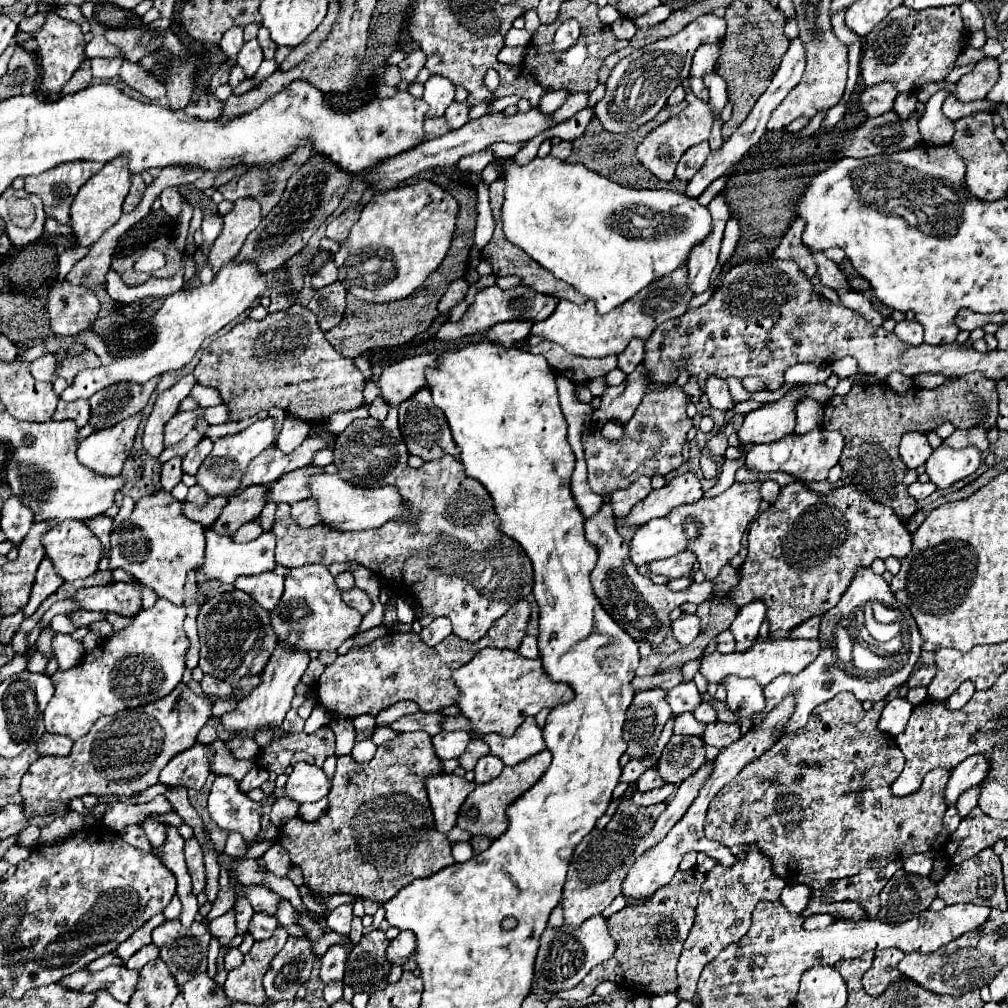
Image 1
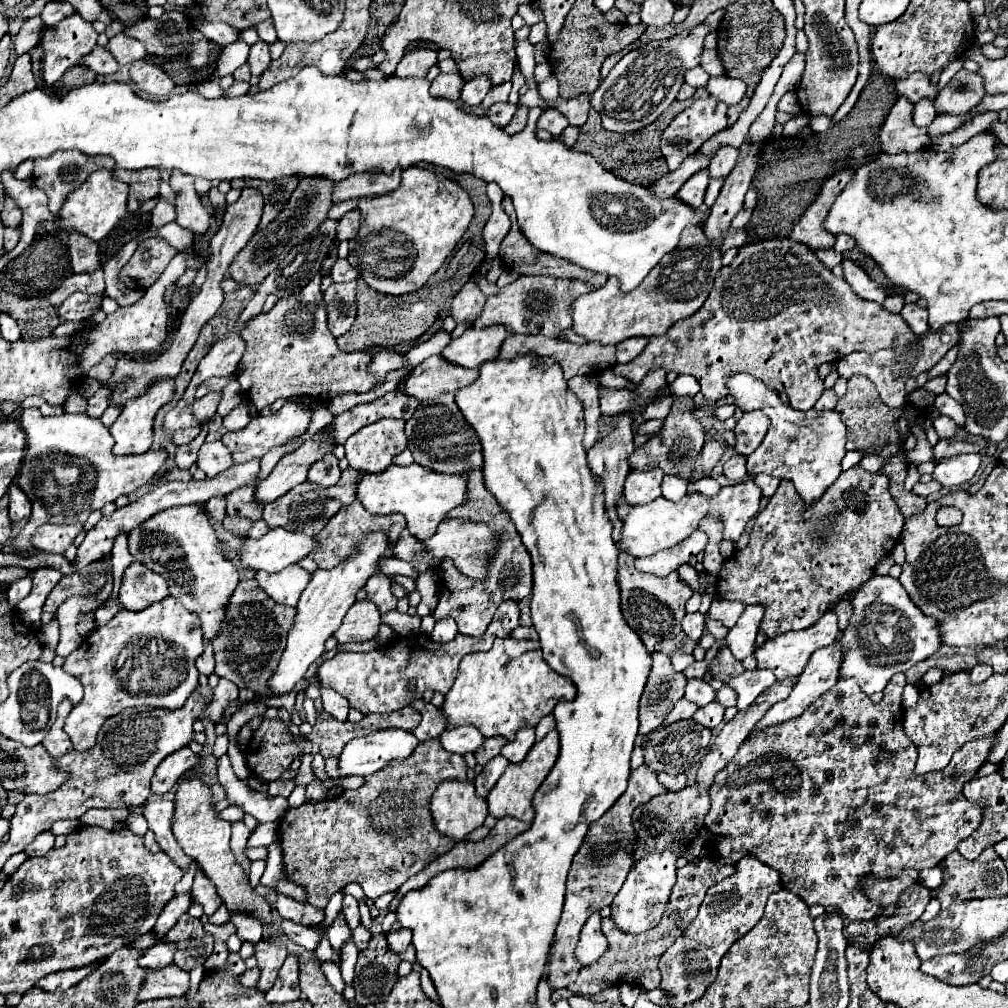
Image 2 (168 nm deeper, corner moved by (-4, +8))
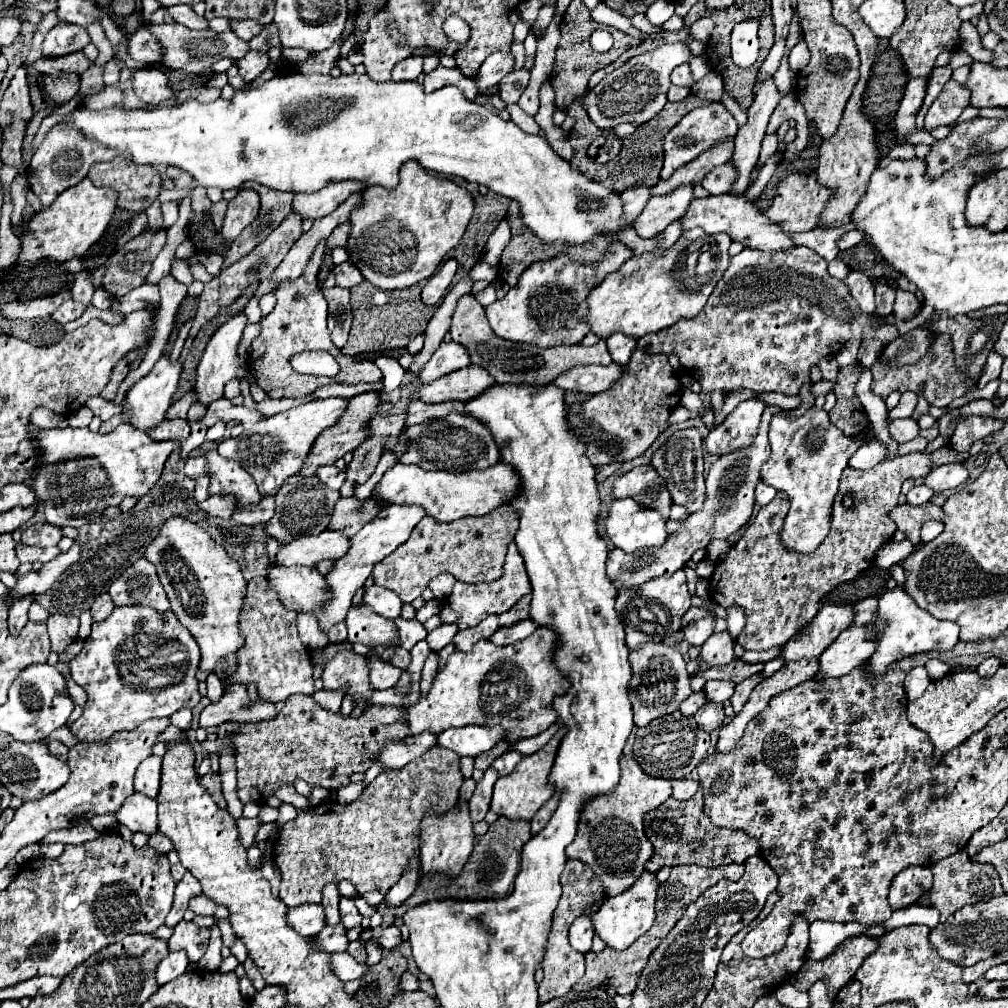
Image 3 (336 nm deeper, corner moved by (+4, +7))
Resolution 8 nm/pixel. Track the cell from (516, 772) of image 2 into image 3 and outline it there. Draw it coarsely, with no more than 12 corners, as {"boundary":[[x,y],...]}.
{"boundary":[[567,728],[495,782],[491,810],[531,820],[551,798],[547,784]]}

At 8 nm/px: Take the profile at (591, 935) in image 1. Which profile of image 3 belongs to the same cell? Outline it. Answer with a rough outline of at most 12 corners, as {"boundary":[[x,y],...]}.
{"boundary":[[577,918],[569,928],[571,946],[585,954],[591,948],[593,922]]}

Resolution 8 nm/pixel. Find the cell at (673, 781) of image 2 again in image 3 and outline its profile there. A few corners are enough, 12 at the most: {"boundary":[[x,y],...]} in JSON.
{"boundary":[[671,780],[677,800],[691,798],[699,788],[695,780]]}

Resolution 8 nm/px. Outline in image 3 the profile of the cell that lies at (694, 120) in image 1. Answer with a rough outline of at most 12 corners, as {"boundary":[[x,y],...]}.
{"boundary":[[721,102],[685,114],[663,138],[661,180],[737,134]]}

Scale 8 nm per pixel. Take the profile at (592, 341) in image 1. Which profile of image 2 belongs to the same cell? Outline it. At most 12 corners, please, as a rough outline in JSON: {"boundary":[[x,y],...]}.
{"boundary":[[699,225],[631,293],[609,277],[575,299],[573,331],[617,345],[665,335],[723,267]]}

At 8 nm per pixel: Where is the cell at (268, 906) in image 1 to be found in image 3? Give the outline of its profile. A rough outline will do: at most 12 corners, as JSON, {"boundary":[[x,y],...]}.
{"boundary":[[321,904],[289,908],[287,924],[301,936],[325,926]]}

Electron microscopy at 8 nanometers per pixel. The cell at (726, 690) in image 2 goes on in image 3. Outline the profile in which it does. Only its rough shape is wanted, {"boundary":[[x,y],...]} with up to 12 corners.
{"boundary":[[759,674],[739,682],[729,698],[735,712],[743,708],[751,690],[763,678]]}

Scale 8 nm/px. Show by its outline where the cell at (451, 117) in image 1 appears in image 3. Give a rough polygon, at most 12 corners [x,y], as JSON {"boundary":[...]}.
{"boundary":[[491,54],[479,68],[479,94],[501,82],[513,70],[513,56]]}

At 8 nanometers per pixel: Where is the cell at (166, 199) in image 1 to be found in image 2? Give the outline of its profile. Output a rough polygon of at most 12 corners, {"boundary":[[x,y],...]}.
{"boundary":[[173,171],[175,221],[205,233],[211,217],[201,205],[193,177]]}

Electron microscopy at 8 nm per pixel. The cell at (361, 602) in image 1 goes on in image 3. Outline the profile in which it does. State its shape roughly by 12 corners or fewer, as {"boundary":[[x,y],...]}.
{"boundary":[[377,584],[365,588],[363,602],[383,618],[397,618],[403,602]]}

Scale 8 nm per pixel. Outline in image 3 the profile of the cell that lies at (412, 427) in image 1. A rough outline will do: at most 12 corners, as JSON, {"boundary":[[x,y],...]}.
{"boundary":[[451,412],[405,428],[403,464],[485,470],[499,462],[487,428]]}

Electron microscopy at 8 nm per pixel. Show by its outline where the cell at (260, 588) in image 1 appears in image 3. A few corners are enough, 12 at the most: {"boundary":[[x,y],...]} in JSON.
{"boundary":[[309,566],[269,568],[279,602],[311,612],[327,598],[323,576]]}

